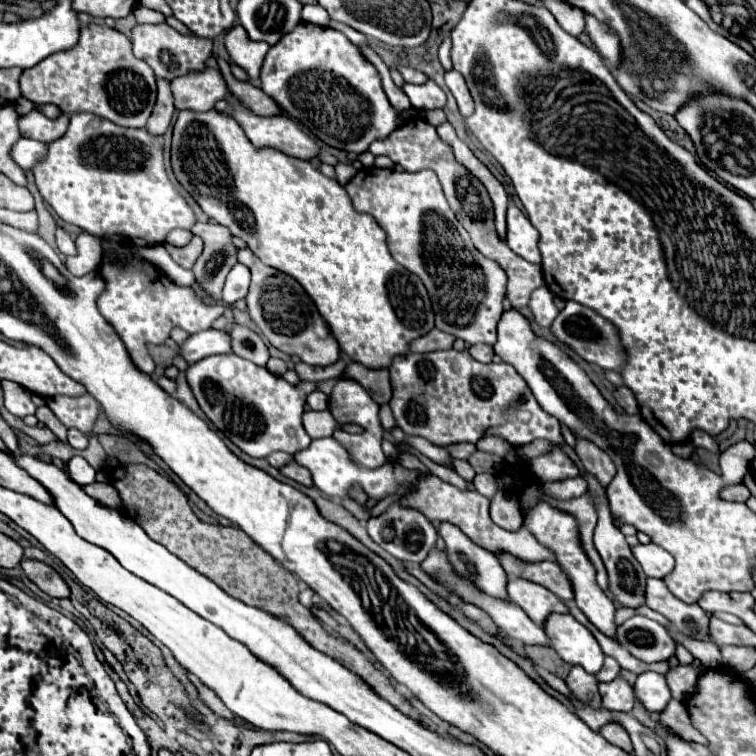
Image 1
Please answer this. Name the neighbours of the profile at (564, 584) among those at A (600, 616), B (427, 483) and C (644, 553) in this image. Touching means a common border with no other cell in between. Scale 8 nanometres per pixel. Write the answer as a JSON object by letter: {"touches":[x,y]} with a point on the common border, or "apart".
{"A":{"touches":[569,578]},"B":{"touches":[523,561]},"C":"apart"}

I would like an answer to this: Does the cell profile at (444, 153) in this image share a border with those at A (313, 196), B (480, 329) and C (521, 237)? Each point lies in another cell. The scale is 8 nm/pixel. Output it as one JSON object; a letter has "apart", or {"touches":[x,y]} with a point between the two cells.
{"A":"apart","B":{"touches":[461,223]},"C":{"touches":[519,255]}}

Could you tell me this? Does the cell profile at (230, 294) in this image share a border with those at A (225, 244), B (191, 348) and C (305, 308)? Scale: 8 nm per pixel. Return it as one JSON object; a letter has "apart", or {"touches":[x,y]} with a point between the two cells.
{"A":{"touches":[225,279]},"B":"apart","C":{"touches":[250,276]}}

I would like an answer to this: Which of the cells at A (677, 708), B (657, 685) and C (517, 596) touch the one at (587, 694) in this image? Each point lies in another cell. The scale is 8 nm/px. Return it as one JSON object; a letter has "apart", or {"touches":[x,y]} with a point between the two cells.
{"A":"apart","B":"apart","C":"apart"}

